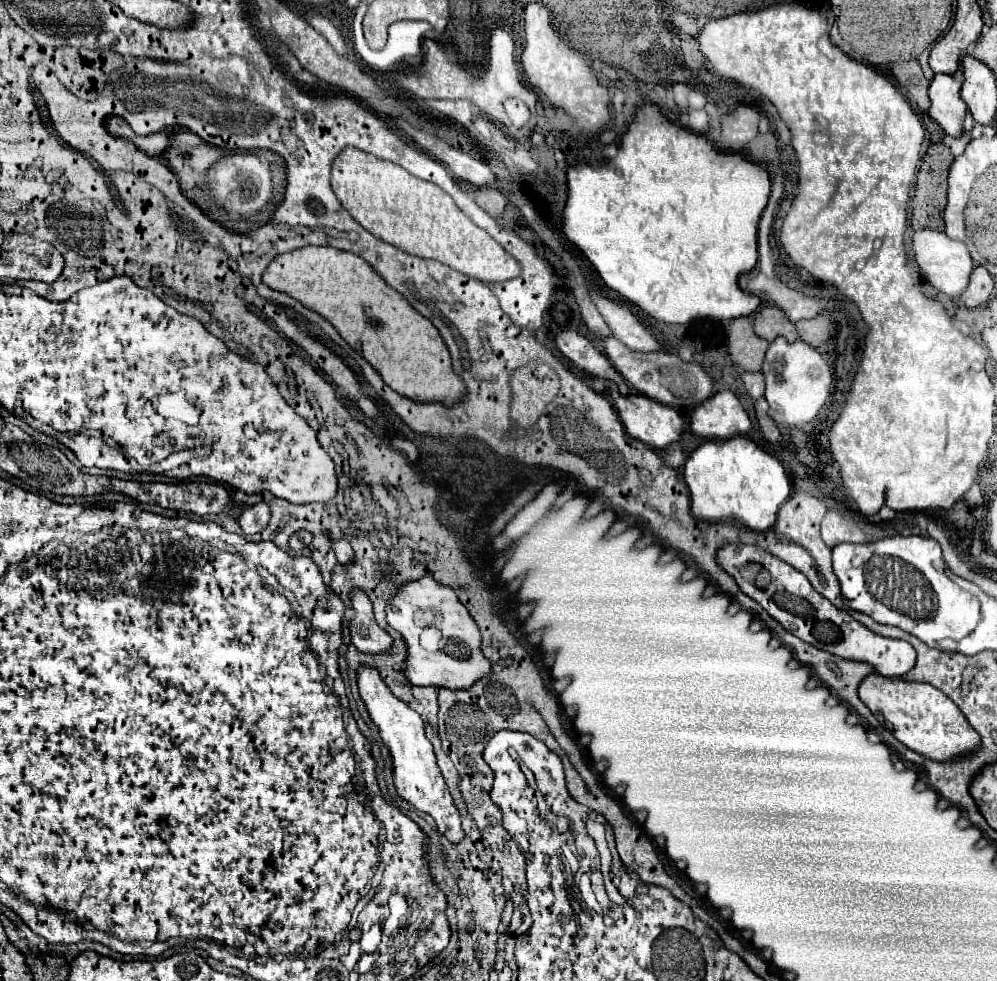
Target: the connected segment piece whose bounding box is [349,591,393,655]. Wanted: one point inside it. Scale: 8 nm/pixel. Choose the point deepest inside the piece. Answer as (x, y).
(368, 637)

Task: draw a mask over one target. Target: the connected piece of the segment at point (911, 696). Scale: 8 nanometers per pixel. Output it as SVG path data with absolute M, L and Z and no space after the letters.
M869 673L859 685L859 699L871 709L871 713L909 749L921 753L933 761L947 761L979 747L979 735L969 725L959 707L937 687L917 681L887 679L883 675Z

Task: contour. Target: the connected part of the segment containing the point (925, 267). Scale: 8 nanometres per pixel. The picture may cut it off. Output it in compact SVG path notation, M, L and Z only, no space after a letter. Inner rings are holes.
M925 229L925 231L913 233L913 253L915 253L917 265L925 273L925 279L937 291L941 291L949 297L959 297L967 289L969 275L973 271L973 263L971 263L971 255L969 255L963 241L953 241L945 233Z

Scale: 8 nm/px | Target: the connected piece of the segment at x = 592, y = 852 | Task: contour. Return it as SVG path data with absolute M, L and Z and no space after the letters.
M580 833L575 838L575 845L578 848L582 848L585 854L585 857L595 858L599 857L595 841L586 833Z

